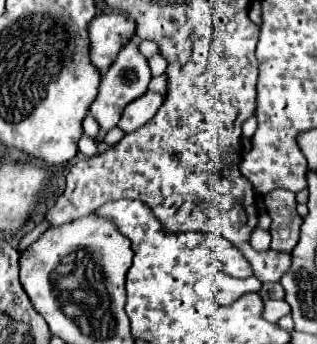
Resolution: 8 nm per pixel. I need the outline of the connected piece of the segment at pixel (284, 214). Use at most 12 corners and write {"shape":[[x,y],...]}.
{"shape":[[295,193],[263,195],[271,249],[291,253],[300,237]]}

